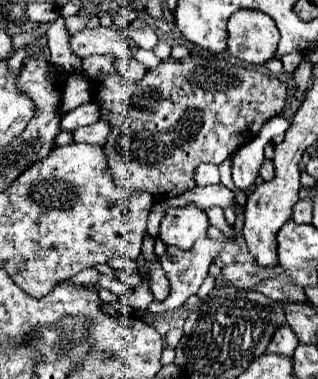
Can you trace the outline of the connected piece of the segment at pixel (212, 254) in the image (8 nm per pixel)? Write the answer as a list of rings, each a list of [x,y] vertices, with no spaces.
[[[213,238],[197,240],[197,244],[193,244],[193,248],[189,248],[189,250],[167,248],[167,252],[159,258],[159,262],[161,262],[161,268],[163,268],[165,276],[167,276],[169,282],[171,282],[171,294],[167,296],[165,302],[153,302],[149,308],[137,310],[135,314],[141,318],[141,316],[145,316],[145,314],[159,314],[159,312],[167,312],[167,310],[177,310],[177,308],[181,308],[181,306],[185,304],[185,300],[199,290],[199,286],[203,284],[203,280],[205,280],[205,276],[207,276],[207,272],[209,272],[211,262],[215,262],[215,260],[219,258],[221,250],[223,250],[223,244],[217,242],[217,240],[213,240]]]

